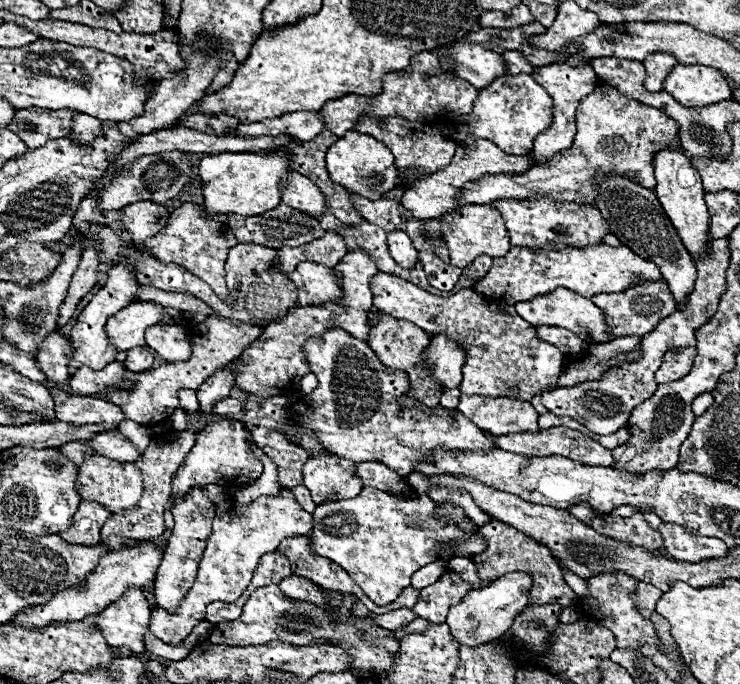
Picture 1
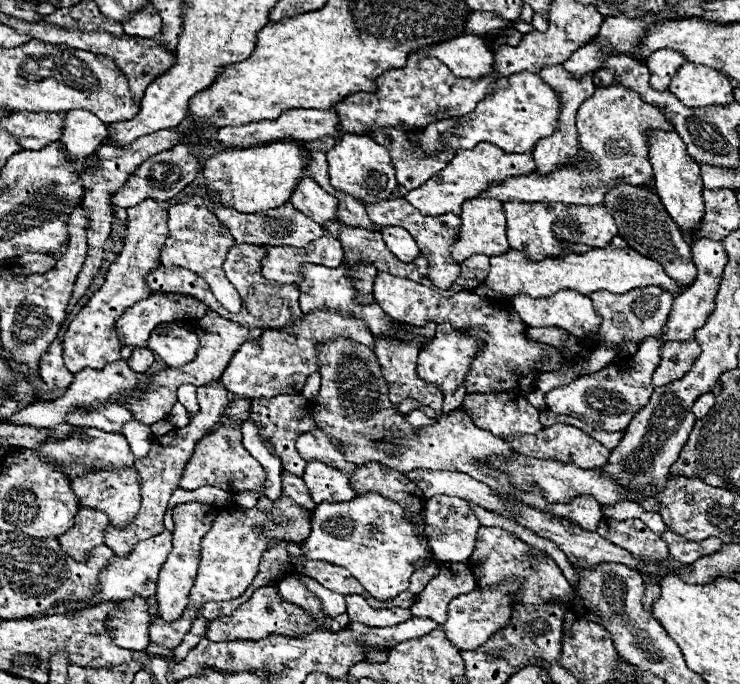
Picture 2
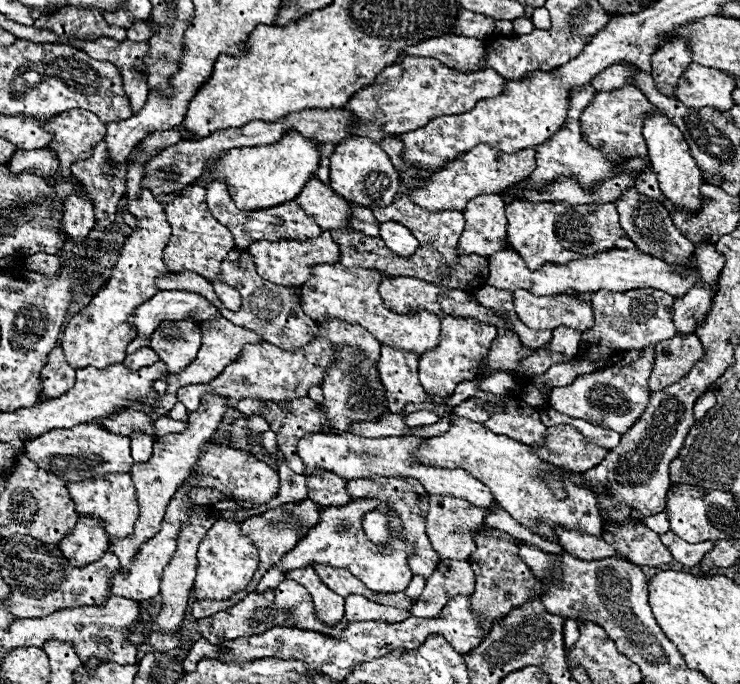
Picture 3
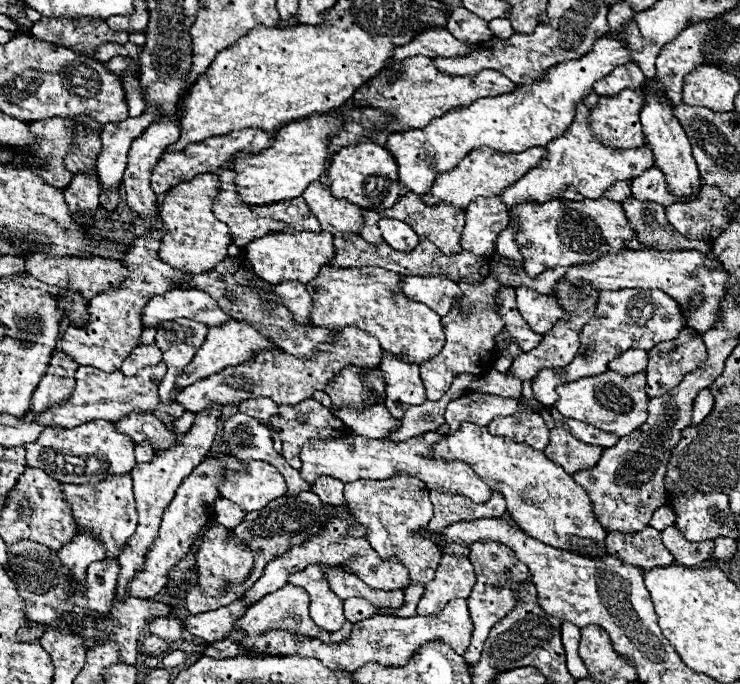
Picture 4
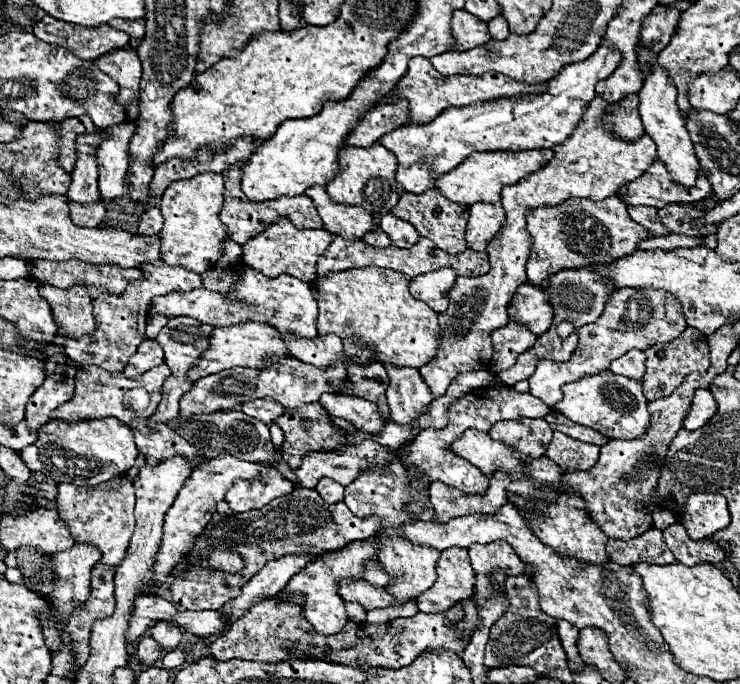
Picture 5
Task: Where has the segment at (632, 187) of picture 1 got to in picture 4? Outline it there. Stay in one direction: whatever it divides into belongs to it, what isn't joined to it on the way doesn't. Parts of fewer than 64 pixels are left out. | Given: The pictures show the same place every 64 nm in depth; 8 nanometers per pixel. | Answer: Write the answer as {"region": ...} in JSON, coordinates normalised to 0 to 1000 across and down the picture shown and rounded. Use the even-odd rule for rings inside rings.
{"region":[[[849,289],[841,295],[846,307],[846,319],[851,330],[859,336],[862,351],[881,357],[884,365],[943,365],[958,368],[964,363],[964,354],[932,354],[922,342],[916,342],[900,322],[897,301],[884,295],[865,295],[857,289]]]}

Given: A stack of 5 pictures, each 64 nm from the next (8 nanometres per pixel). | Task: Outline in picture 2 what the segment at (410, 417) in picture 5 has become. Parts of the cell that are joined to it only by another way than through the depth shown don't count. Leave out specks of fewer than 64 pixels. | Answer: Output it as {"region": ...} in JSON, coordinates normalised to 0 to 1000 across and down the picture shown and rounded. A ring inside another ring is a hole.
{"region":[[[508,494],[505,515],[508,515],[508,523],[516,535],[519,556],[527,561],[524,579],[527,579],[530,594],[538,596],[538,591],[543,585],[562,585],[562,588],[581,594],[586,599],[597,599],[597,576],[586,564],[576,564],[562,547],[562,529],[565,529],[565,515],[568,515],[568,506],[562,500],[543,503],[543,497],[532,497],[532,494]]]}

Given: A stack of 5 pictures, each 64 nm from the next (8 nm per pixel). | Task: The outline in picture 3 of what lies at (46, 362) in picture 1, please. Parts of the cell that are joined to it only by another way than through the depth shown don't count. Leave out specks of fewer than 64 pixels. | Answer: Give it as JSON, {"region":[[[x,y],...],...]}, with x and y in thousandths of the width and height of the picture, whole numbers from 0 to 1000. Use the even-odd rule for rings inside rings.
{"region":[[[73,509],[73,515],[68,515],[62,535],[54,544],[54,556],[57,556],[57,579],[62,582],[51,582],[51,591],[62,588],[62,585],[73,585],[84,576],[89,576],[97,564],[100,564],[100,538],[95,538],[95,532],[89,532],[86,515],[84,509]]]}

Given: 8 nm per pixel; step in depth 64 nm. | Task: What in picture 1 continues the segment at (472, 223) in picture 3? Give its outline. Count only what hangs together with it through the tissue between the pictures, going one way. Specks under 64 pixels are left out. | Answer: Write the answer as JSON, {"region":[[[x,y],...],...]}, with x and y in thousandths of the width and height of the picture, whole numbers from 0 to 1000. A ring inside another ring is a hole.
{"region":[[[630,298],[616,304],[614,310],[603,310],[597,316],[597,339],[600,354],[608,365],[608,383],[619,392],[627,392],[651,371],[662,377],[676,377],[689,365],[686,342],[684,336],[678,336],[678,316],[665,298]]]}

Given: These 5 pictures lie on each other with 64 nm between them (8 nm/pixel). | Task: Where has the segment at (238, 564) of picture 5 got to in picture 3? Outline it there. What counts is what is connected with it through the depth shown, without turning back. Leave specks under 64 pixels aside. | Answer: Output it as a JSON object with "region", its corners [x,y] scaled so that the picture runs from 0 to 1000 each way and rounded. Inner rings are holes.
{"region":[[[295,760],[273,787],[268,801],[268,836],[262,851],[262,874],[305,877],[316,865],[335,857],[346,830],[349,830],[349,804],[346,798],[324,778],[324,763]]]}

